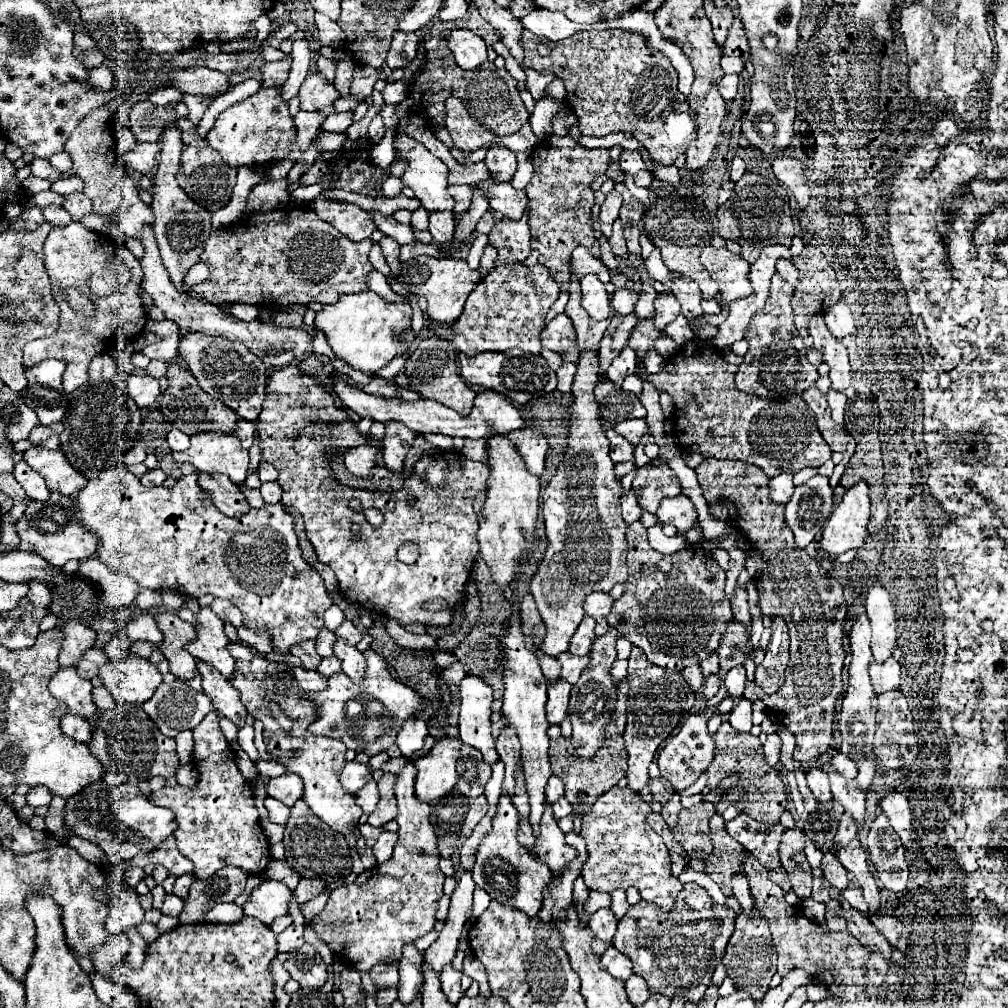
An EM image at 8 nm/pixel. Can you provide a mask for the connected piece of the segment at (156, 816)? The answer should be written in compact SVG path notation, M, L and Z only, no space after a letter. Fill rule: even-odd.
M104 781L86 785L80 793L72 795L66 803L64 821L78 837L102 847L112 863L130 861L140 851L154 851L176 829L174 813L152 805L138 785L120 783L118 787L110 787Z

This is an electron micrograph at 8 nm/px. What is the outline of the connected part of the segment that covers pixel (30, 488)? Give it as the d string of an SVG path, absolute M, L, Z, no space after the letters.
M20 461L16 467L14 467L14 477L16 481L24 487L26 495L34 501L46 501L50 497L50 491L44 483L44 479L40 477L40 473L36 473L26 461Z

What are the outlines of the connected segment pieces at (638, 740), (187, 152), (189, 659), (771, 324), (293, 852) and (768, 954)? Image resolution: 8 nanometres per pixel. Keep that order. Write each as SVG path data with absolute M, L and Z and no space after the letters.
M632 647L626 679L630 681L628 723L624 729L624 747L628 753L626 779L632 791L640 791L648 781L648 765L652 763L656 749L674 733L682 717L688 715L688 709L696 703L696 693L688 687L678 671L668 671L652 665L638 647Z
M184 147L180 157L180 173L176 175L178 185L184 189L192 201L198 205L204 205L208 211L218 211L220 207L228 205L232 197L232 189L236 185L236 173L238 169L228 169L224 161L220 161L220 155L212 147Z
M172 611L156 613L154 621L164 635L158 649L168 659L172 675L178 679L192 679L196 675L196 659L186 651L186 645L196 637L194 627Z
M776 273L770 281L770 295L764 309L756 313L756 317L752 317L744 333L744 339L750 347L736 373L736 385L740 391L758 397L778 399L788 395L802 395L802 391L818 379L818 371L806 359L806 345L794 327L794 315L790 305L792 293L792 287Z
M302 799L296 801L290 809L290 819L284 829L284 849L286 859L302 877L320 877L326 883L334 883L352 873L350 847L344 835L336 833L334 829L328 829L328 825L324 825L324 821L320 821Z
M752 907L752 917L748 917L744 911L736 917L736 929L728 941L726 955L722 959L728 977L734 981L738 989L746 989L756 1001L764 997L768 991L768 985L772 981L772 975L776 973L776 949L772 943L772 935L768 929L768 921L762 919L756 907Z

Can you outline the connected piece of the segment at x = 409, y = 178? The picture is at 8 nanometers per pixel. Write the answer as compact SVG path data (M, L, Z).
M396 131L394 135L394 149L400 153L400 161L406 163L404 175L400 177L402 183L406 187L410 187L414 191L414 197L428 209L428 211L452 211L454 201L448 193L448 167L436 157L432 155L422 143L418 143L416 139L412 139L410 135L406 135L404 131Z

